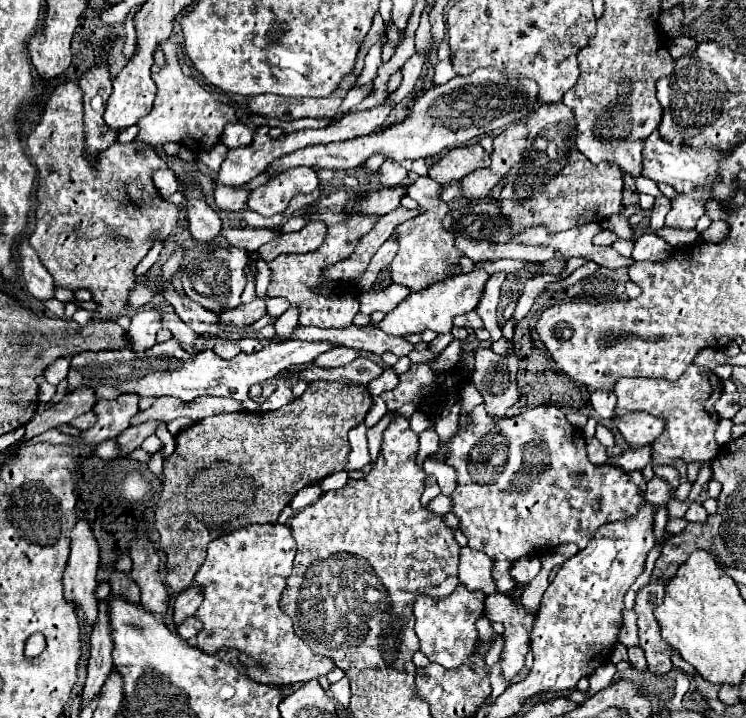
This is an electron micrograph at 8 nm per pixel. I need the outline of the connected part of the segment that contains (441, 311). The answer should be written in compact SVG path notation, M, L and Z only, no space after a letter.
M479 268L479 270L473 270L471 274L457 274L457 276L449 278L449 280L437 282L437 284L429 286L427 290L409 294L395 310L385 314L385 318L381 322L377 322L375 328L387 332L389 336L421 334L423 330L433 330L437 334L451 332L455 316L467 314L467 312L477 308L487 280L489 280L489 274L483 268Z

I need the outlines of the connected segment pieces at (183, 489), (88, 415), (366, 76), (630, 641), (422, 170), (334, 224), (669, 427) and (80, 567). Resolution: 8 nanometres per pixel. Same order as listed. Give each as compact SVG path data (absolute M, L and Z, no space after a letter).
M311 382L305 390L305 394L293 402L289 402L287 406L275 410L275 412L261 412L261 414L247 414L247 412L233 412L233 414L217 414L217 416L209 416L199 420L195 426L183 430L175 440L177 440L177 448L173 452L173 456L169 460L165 460L163 464L163 492L161 492L161 500L157 504L155 510L155 528L161 536L161 550L167 554L167 576L165 582L171 588L173 594L179 594L183 590L187 590L193 582L193 576L197 572L197 568L205 562L205 550L207 544L211 540L215 540L217 536L229 534L231 530L239 528L239 526L247 526L247 524L271 524L277 522L277 516L281 514L281 510L291 502L291 498L295 496L295 492L299 492L301 488L319 482L323 476L329 476L333 472L341 472L345 462L347 462L347 454L349 454L349 442L347 442L347 434L351 428L359 426L365 420L365 414L369 412L373 400L367 388L363 386L347 386L341 382Z
M85 412L85 414L77 416L75 420L71 420L71 426L73 426L73 428L79 428L79 430L87 430L89 426L93 426L95 420L97 420L97 418L95 418L93 412Z
M377 42L377 44L373 44L373 46L369 48L369 54L367 54L367 58L365 58L365 68L363 68L361 76L357 78L357 86L359 86L359 84L369 84L369 82L373 82L373 78L377 76L377 70L379 70L379 66L383 64L383 62L381 62L381 48L383 48L383 44L385 44L385 42Z
M625 610L623 612L623 624L621 624L621 632L617 636L617 642L625 644L627 648L633 648L639 644L637 638L637 614L635 610Z
M403 160L401 166L407 168L407 170L417 172L419 176L427 176L427 162L425 160Z
M337 190L331 192L329 196L317 200L313 206L307 208L307 218L309 222L325 222L327 224L327 236L325 242L309 252L309 254L281 254L273 262L269 262L271 268L271 282L269 282L269 296L283 296L291 304L297 306L299 310L299 326L317 326L317 328L347 328L351 326L355 314L359 312L359 292L355 284L335 284L335 290L329 294L319 294L315 292L317 286L327 284L329 280L321 278L321 270L349 258L355 252L357 240L373 228L377 222L377 216L365 216L359 212L347 212L349 202L359 202L363 200L361 194L357 192L345 192Z
M691 364L683 376L675 382L657 378L621 378L613 388L617 396L615 416L623 416L627 410L647 412L665 420L663 434L653 442L651 464L653 466L675 466L677 460L689 462L711 462L719 444L715 442L715 428L719 414L715 412L715 402L721 396L721 380L715 372Z
M79 520L71 530L71 554L63 576L65 598L83 610L89 626L97 624L97 600L95 600L95 572L99 564L99 544L91 532L89 522Z

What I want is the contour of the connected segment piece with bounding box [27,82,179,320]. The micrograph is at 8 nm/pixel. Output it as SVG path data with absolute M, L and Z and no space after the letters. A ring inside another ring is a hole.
M75 82L59 84L45 104L41 122L29 134L29 156L37 168L37 210L35 232L29 242L37 250L41 264L53 276L55 286L75 290L87 288L93 294L93 302L101 308L101 320L117 320L123 306L129 302L129 292L135 288L135 266L149 252L155 236L169 236L179 220L179 208L165 202L153 186L151 174L159 168L167 168L165 160L151 148L135 152L133 144L115 142L109 150L97 156L97 162L89 162L83 156L83 94ZM111 232L121 232L121 240L111 240Z

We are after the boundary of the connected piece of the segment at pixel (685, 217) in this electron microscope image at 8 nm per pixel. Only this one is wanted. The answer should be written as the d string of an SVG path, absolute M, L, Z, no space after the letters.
M695 188L693 192L677 194L671 204L671 212L667 214L665 224L671 228L683 228L691 230L695 228L695 222L705 214L705 204L713 200L709 188Z

